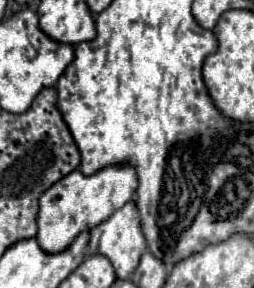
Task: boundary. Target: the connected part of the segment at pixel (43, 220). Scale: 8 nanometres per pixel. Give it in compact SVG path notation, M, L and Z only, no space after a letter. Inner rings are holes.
M129 163L109 165L101 171L95 171L93 175L83 175L81 169L71 171L39 197L37 241L41 249L47 253L63 251L81 231L99 225L101 221L109 219L113 211L121 209L127 201L131 201L135 197L135 191L137 171L133 171L133 165Z

